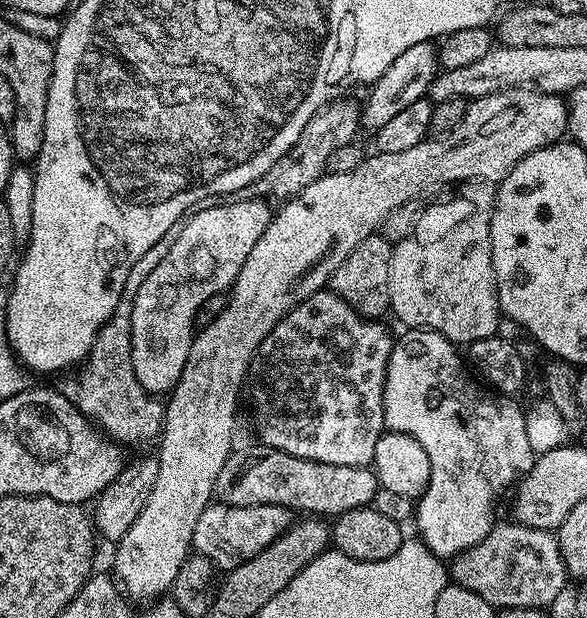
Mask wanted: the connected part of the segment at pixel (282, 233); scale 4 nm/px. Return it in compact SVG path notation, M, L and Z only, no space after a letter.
M530 88L493 92L493 96L468 101L465 116L461 116L459 123L442 136L428 136L421 144L405 148L405 152L372 153L372 158L371 155L364 157L363 162L351 172L326 173L322 178L313 180L313 184L309 184L309 188L300 194L286 199L280 210L274 211L265 232L261 232L261 240L253 244L253 252L249 252L249 256L245 256L245 264L241 264L241 272L229 291L231 299L227 307L220 312L219 318L213 319L203 331L200 329L192 337L189 360L185 360L181 380L166 399L163 429L157 438L157 484L153 484L153 492L149 492L149 500L145 500L141 516L133 520L125 536L117 539L116 546L119 547L115 550L113 574L128 599L155 600L166 595L175 582L177 572L181 572L181 564L192 549L193 528L197 528L203 509L212 505L217 475L233 452L231 437L235 434L239 385L248 381L253 356L261 340L273 332L275 325L293 308L297 308L297 304L324 289L330 283L333 272L341 268L341 260L345 260L345 256L349 256L361 240L376 233L393 208L401 208L401 204L423 196L426 190L442 182L458 184L478 180L498 184L517 163L525 160L525 156L551 146L566 134L567 104L560 95L541 94Z

